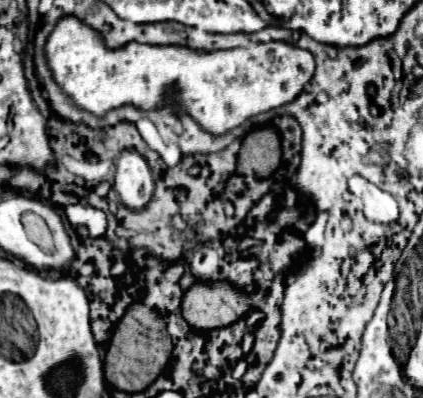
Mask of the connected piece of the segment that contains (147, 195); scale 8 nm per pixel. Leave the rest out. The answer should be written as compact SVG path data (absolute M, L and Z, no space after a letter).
M123 150L119 154L113 188L119 194L121 204L127 208L141 210L153 198L155 184L152 171L137 150Z

